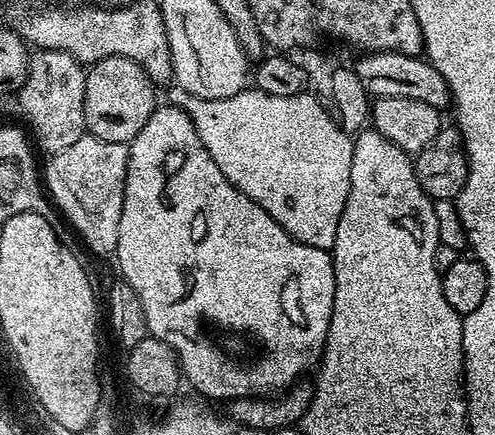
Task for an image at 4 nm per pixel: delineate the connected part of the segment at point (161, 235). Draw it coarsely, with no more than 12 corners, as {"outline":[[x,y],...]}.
{"outline":[[181,108],[128,145],[115,261],[209,396],[324,345],[332,255]]}

